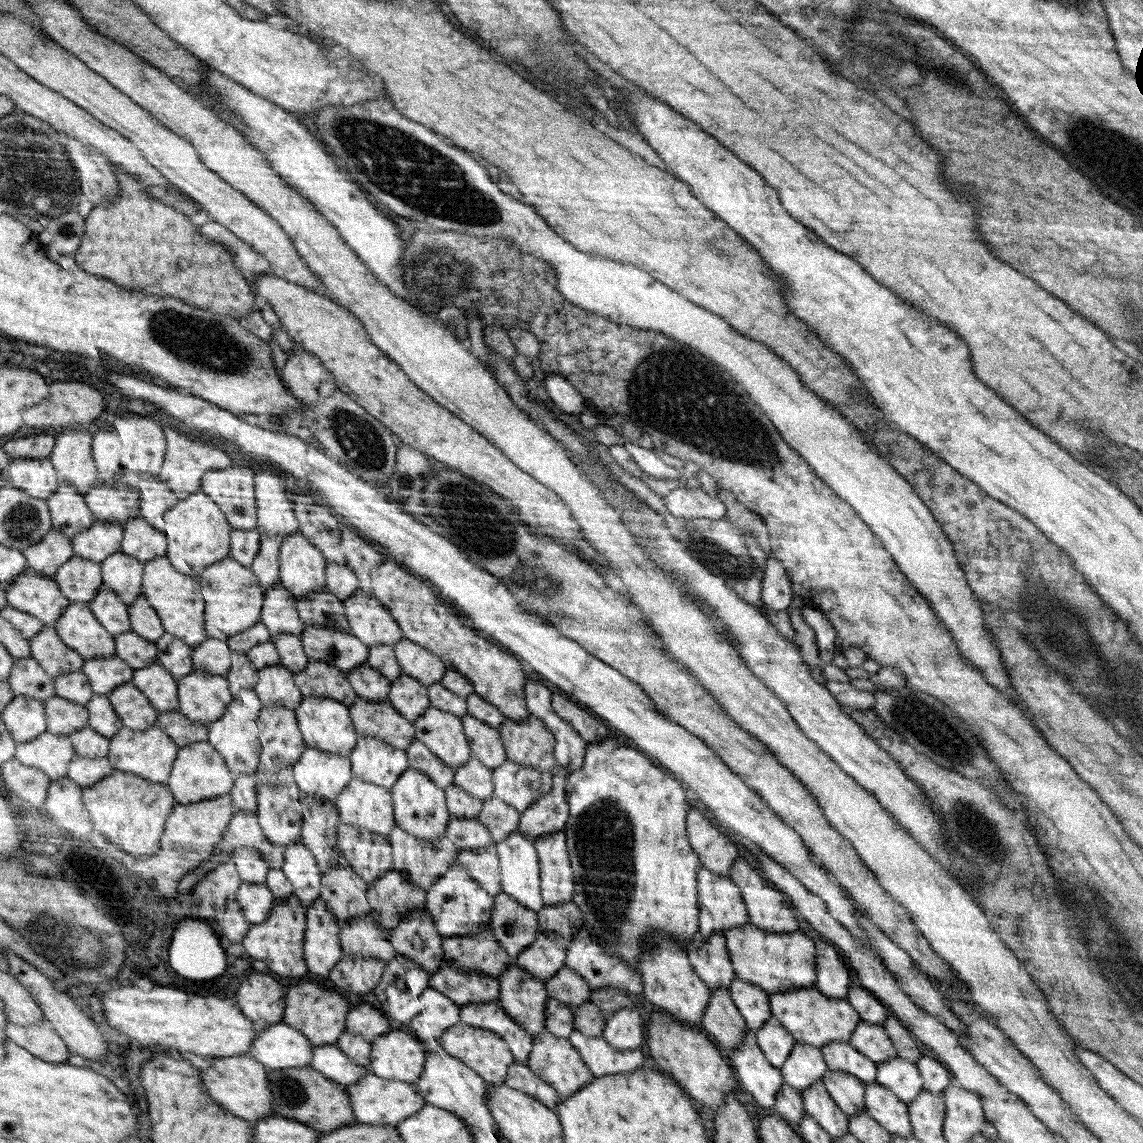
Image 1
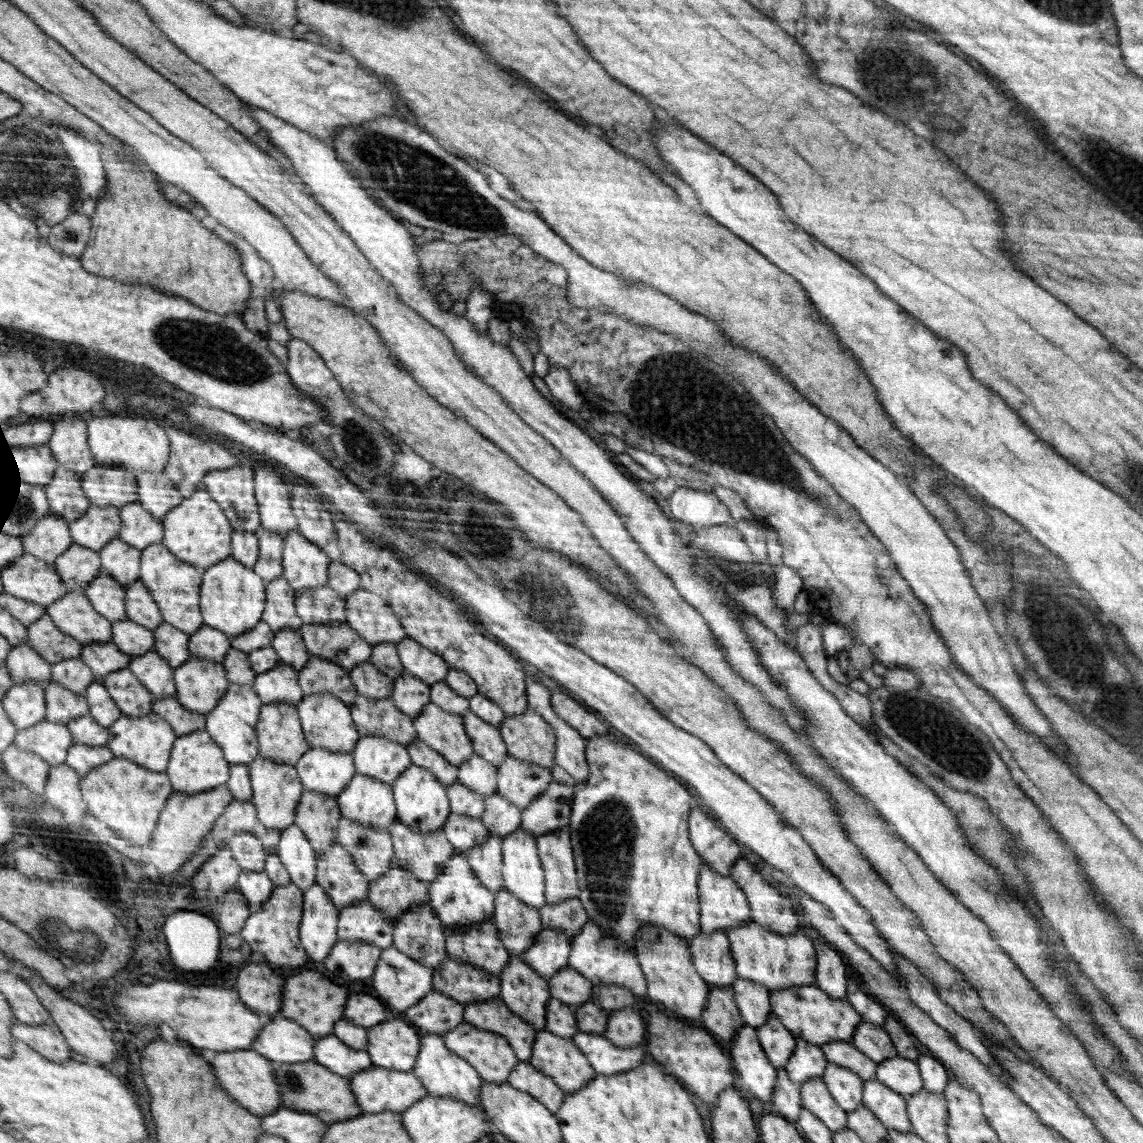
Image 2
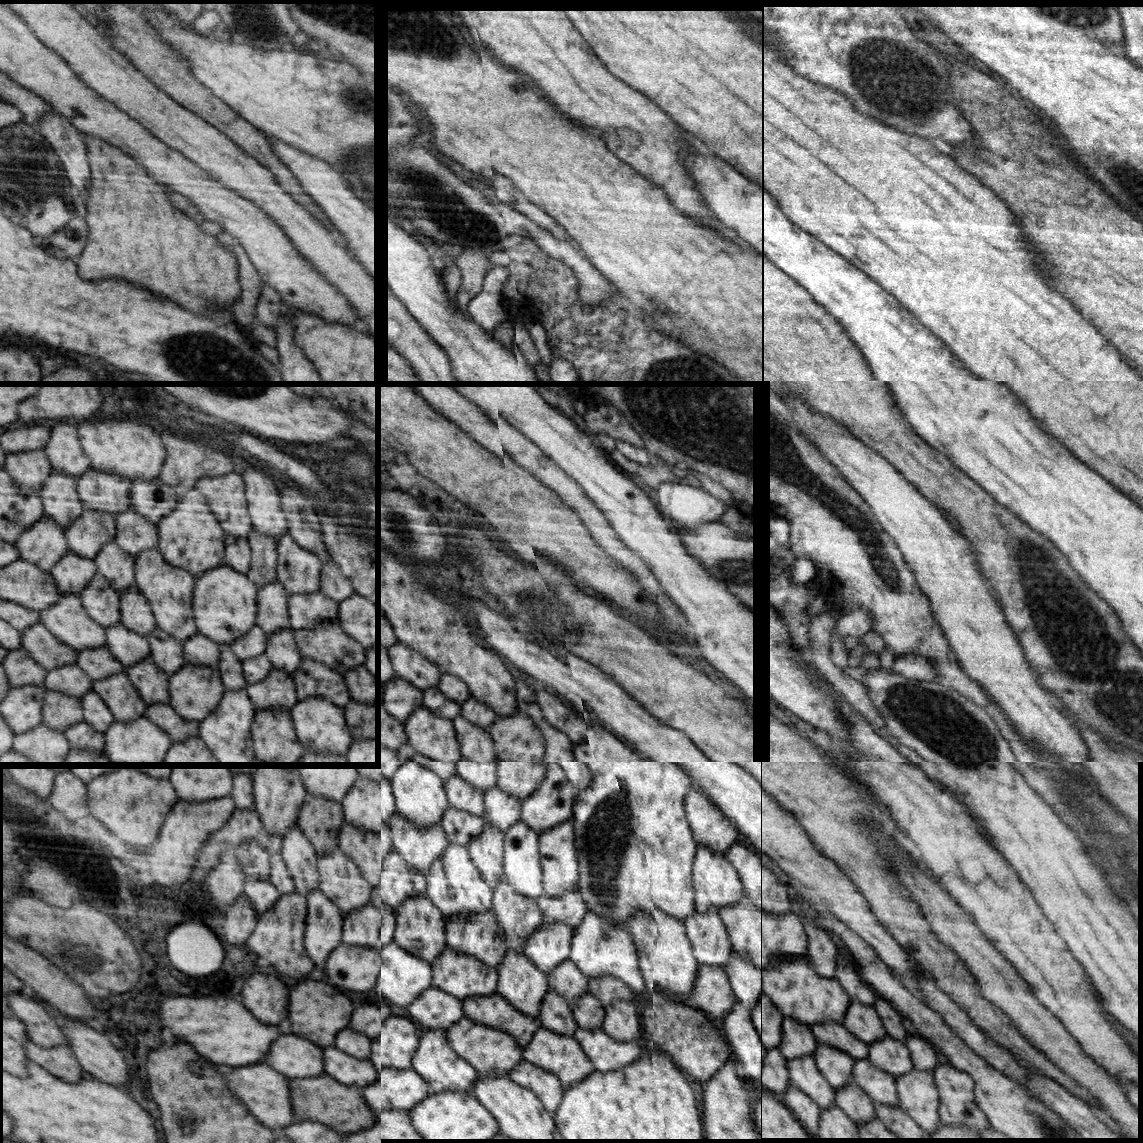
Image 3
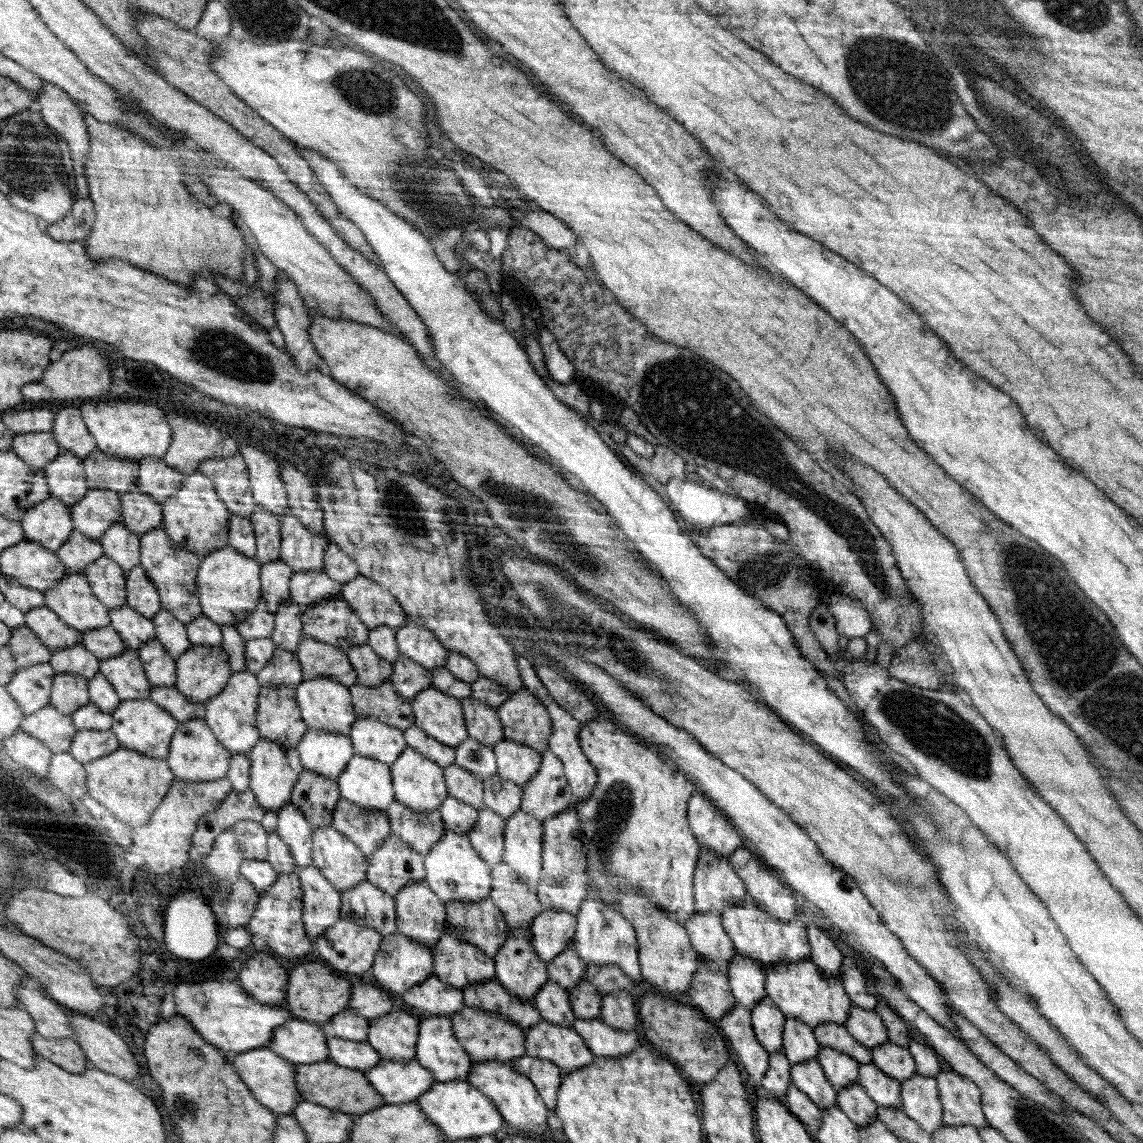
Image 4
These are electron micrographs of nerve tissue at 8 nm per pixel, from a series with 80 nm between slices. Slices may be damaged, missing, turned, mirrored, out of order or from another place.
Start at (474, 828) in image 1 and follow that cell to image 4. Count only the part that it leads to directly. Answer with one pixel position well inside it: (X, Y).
(458, 816)

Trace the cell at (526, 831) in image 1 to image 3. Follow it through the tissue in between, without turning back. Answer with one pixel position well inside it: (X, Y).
(552, 805)

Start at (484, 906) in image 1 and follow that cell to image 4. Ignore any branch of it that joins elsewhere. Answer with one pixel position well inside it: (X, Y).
(455, 871)

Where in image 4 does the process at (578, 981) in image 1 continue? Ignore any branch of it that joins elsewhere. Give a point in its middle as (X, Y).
(567, 968)

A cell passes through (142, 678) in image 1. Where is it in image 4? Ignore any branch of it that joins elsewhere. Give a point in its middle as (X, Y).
(162, 670)

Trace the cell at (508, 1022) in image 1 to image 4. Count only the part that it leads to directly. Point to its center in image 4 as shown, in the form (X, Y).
(494, 997)

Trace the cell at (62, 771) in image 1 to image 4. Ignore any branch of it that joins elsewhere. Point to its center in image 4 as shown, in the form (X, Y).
(57, 729)

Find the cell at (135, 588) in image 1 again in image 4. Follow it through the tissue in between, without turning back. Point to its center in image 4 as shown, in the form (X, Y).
(121, 545)

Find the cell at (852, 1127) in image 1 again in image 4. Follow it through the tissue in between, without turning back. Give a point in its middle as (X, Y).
(854, 1101)

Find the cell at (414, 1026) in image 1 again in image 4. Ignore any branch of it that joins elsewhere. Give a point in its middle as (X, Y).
(435, 998)

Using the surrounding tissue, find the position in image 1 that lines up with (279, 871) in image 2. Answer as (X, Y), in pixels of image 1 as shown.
(282, 877)

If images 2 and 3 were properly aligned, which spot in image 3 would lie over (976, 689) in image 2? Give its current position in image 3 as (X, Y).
(982, 682)

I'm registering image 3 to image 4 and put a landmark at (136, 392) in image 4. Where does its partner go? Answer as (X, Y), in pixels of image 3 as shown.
(131, 404)

